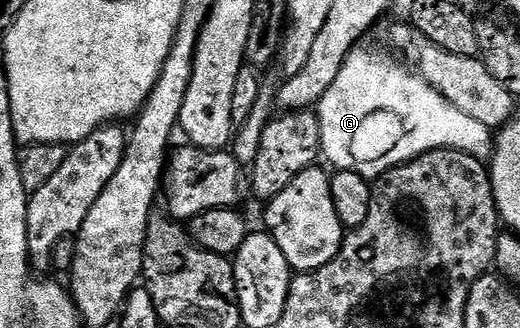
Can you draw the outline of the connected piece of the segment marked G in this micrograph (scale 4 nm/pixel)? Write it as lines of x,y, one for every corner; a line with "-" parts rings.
355,48
348,55
337,80
333,80
329,92
325,92
317,107
323,141
321,154
335,165
336,171
357,172
365,179
376,180
375,178
382,179
390,174
396,166
411,162
431,150
463,150
469,156
480,160
490,159
495,153
492,127
481,124
481,120
473,120
473,116
465,116
465,112
453,108
453,104
449,104
449,100
437,88
431,86
398,57
390,58
387,54
363,49

